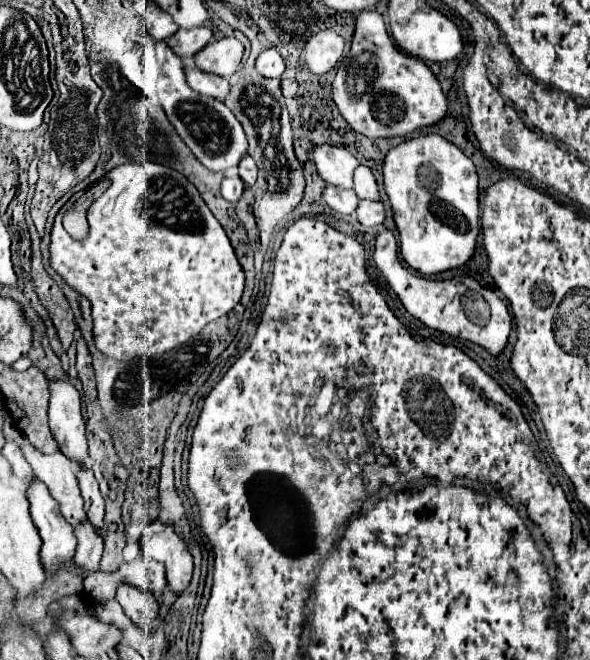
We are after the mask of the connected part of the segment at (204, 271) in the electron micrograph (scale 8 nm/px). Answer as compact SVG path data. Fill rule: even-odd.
M123 164L107 174L111 186L87 210L89 234L83 242L71 238L55 218L49 242L51 268L77 294L91 302L93 338L103 356L117 362L159 358L197 336L209 322L227 314L241 298L245 272L227 232L203 202L195 184L171 166Z

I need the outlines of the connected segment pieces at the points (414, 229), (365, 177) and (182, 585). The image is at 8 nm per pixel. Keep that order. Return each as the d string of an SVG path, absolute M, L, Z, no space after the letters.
M421 134L391 148L383 160L385 192L399 230L403 260L421 274L439 274L463 266L475 250L479 234L479 190L475 164L449 140L439 134Z
M357 166L355 170L355 194L359 198L367 198L367 200L379 200L379 190L377 190L377 182L373 178L373 172L369 166Z
M161 522L149 524L141 534L141 550L167 566L167 584L171 592L179 596L179 592L187 590L193 572L193 558L187 544L171 526L163 526Z

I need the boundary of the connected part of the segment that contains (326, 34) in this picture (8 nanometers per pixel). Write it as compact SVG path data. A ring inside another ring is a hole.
M321 30L307 40L305 62L313 74L329 72L343 54L343 38L335 30Z

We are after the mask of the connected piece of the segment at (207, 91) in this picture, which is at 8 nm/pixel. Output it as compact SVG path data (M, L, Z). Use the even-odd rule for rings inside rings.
M185 64L185 72L187 72L187 82L189 86L203 94L203 96L211 96L211 98L217 98L217 100L225 100L227 94L231 92L231 86L229 86L229 80L227 78L221 78L221 76L211 76L211 74L205 74L205 72L199 72L195 66L191 64Z

